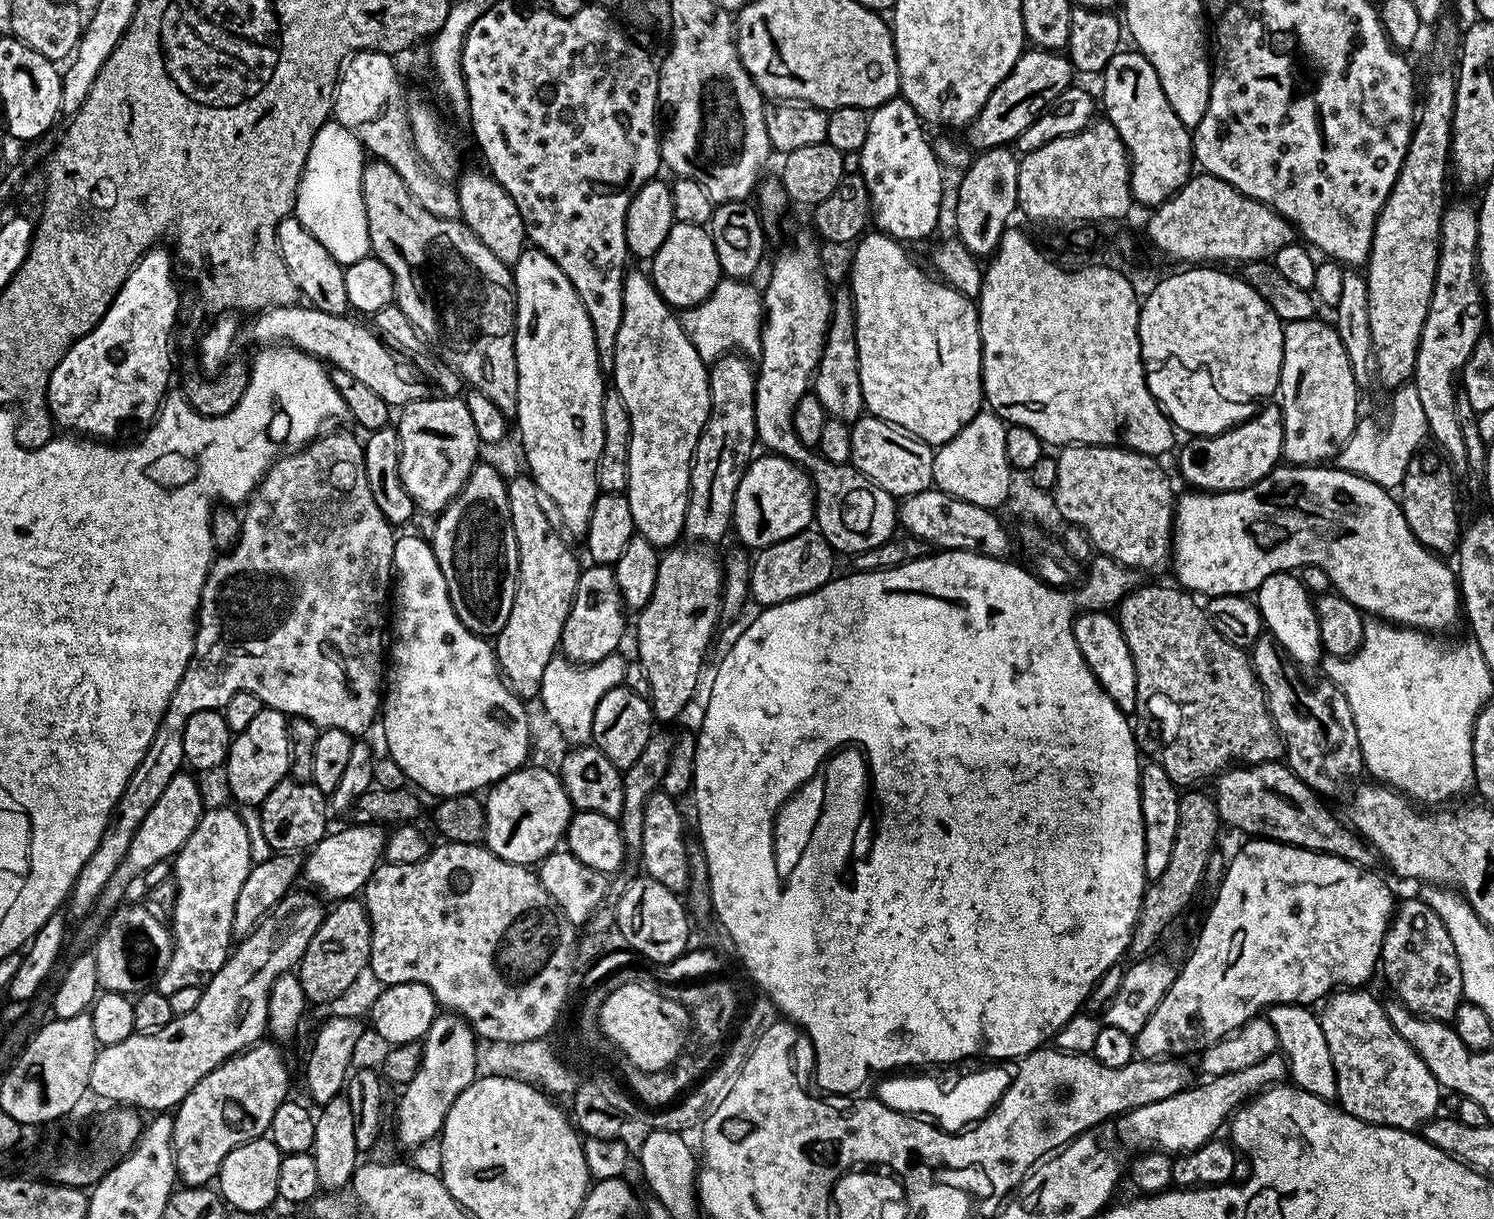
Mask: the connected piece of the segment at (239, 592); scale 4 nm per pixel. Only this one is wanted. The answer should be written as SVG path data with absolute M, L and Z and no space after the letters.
M334 432L328 435L325 433L309 445L305 445L303 449L283 455L265 472L260 483L256 485L255 492L246 501L236 543L231 545L229 551L232 553L229 556L217 555L208 570L208 577L200 595L192 661L186 666L186 670L170 698L162 722L158 722L158 730L154 734L142 762L138 762L134 774L130 774L130 782L126 782L126 790L122 790L122 798L116 803L116 811L112 814L108 829L102 834L94 854L90 854L86 866L82 866L82 870L74 882L70 893L70 905L72 904L74 915L84 918L95 909L96 899L102 894L106 882L110 882L114 870L118 870L118 866L126 858L126 850L130 850L130 842L134 838L142 818L146 818L146 814L150 814L150 809L154 807L154 802L158 802L158 798L162 798L162 790L166 790L170 778L177 776L185 767L182 734L190 714L198 714L198 710L223 710L234 695L239 692L249 692L258 697L261 705L278 710L292 718L300 717L320 730L325 728L346 730L353 738L359 737L359 732L366 731L375 720L377 723L378 713L382 708L382 681L386 676L386 609L390 604L390 585L394 580L392 559L394 558L395 545L396 536L393 525L389 524L382 514L382 510L378 510L378 502L374 502L374 494L370 494L369 479L366 478L364 447L360 438L357 439L354 435L346 432Z

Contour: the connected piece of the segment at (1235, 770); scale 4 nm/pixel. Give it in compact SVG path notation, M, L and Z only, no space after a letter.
M1284 762L1271 764L1254 764L1251 766L1232 766L1215 777L1216 792L1214 799L1217 814L1221 821L1232 828L1241 828L1252 838L1267 838L1279 840L1282 844L1292 844L1295 848L1308 848L1312 852L1326 852L1330 856L1337 856L1358 864L1361 868L1375 869L1378 857L1375 848L1368 841L1360 837L1360 833L1353 830L1347 823L1344 824L1327 808L1325 801L1302 778L1295 776Z

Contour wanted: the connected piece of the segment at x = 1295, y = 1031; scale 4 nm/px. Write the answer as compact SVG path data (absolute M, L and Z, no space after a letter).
M1275 1004L1265 1011L1265 1019L1275 1028L1276 1041L1289 1065L1291 1081L1329 1102L1337 1099L1337 1078L1326 1036L1322 1033L1319 1017L1309 1007L1299 1004Z

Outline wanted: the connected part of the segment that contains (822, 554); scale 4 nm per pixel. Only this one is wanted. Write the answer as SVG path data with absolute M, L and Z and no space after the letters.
M805 530L782 542L774 542L769 548L759 549L755 556L756 560L751 561L748 590L751 599L756 599L760 606L790 602L794 598L810 594L833 579L837 571L837 553L833 552L819 530Z

